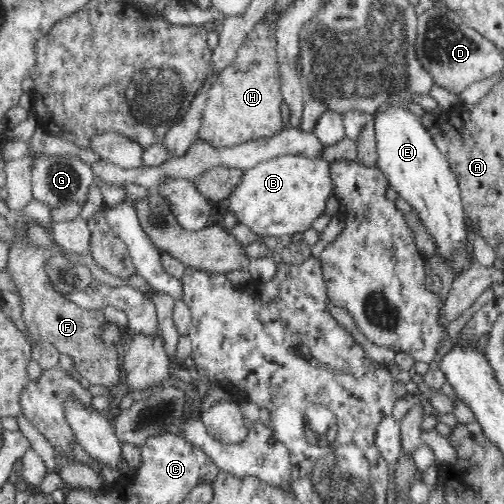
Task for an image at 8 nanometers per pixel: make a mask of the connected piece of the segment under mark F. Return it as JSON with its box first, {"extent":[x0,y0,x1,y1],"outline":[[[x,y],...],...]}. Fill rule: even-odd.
{"extent":[7,225,120,388],"outline":[[[22,225],[25,234],[9,248],[7,271],[16,285],[17,294],[22,300],[22,316],[29,334],[35,341],[50,342],[60,354],[70,356],[76,370],[90,384],[102,384],[114,388],[120,384],[120,364],[114,348],[98,348],[93,340],[95,328],[102,323],[104,315],[99,310],[85,309],[68,299],[68,294],[60,293],[45,271],[45,262],[61,253],[51,234],[40,227]]]}

